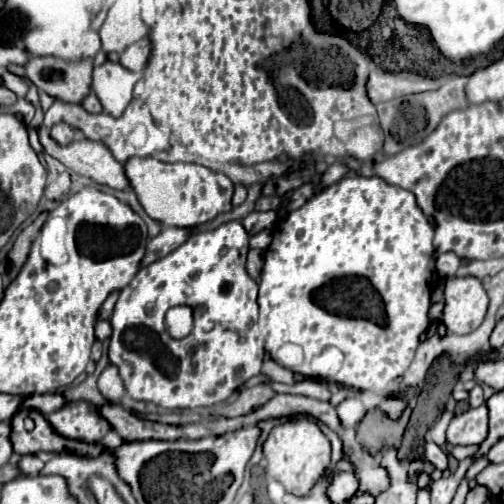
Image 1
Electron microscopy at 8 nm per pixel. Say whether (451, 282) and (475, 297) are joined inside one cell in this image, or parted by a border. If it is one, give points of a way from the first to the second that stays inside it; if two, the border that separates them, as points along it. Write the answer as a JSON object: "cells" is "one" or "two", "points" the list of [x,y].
{"cells":"one","points":[[466,297]]}

